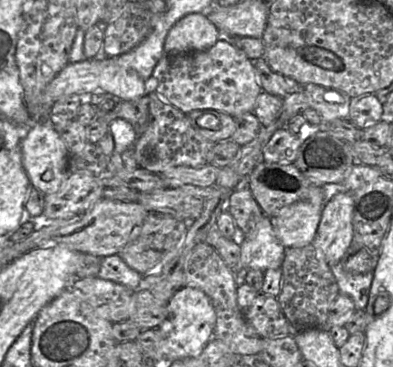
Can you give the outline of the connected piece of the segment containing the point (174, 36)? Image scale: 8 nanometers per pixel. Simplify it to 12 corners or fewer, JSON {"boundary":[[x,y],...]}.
{"boundary":[[202,13],[169,30],[164,55],[204,51],[220,31]]}

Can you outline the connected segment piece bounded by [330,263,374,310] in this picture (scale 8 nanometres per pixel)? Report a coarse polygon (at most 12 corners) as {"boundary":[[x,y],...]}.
{"boundary":[[330,266],[340,294],[366,310],[374,271],[350,273]]}

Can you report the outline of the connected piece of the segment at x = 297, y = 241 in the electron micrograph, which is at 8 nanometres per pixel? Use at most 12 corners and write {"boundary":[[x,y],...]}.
{"boundary":[[297,201],[270,218],[285,248],[314,243],[324,205]]}

